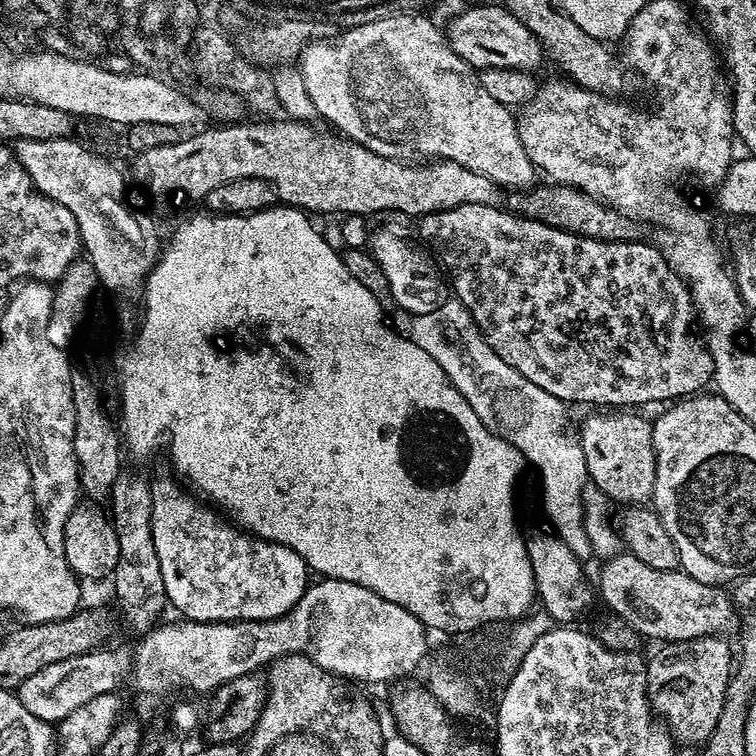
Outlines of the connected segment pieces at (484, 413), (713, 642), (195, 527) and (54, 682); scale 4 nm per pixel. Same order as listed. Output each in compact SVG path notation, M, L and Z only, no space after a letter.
M450 298L430 314L411 316L409 312L396 310L391 313L390 323L400 335L426 350L442 366L449 382L470 402L474 414L478 414L495 436L513 444L525 461L536 467L540 475L540 500L555 535L581 562L593 559L590 538L586 538L584 529L584 508L580 505L580 494L589 483L586 458L579 443L573 437L571 440L564 429L565 401L546 394L530 378L522 378L514 366L506 366L481 336L480 327L472 321L470 310L460 300Z
M703 636L702 638L694 638L693 640L678 640L675 642L665 643L651 657L647 657L648 666L648 703L652 706L652 711L656 713L659 719L668 725L673 736L677 741L683 742L688 746L703 746L710 738L710 734L714 730L714 726L718 726L718 714L722 714L722 706L726 702L726 690L728 689L728 680L734 671L734 648L724 641L720 636Z
M172 480L151 481L153 542L162 570L162 582L165 583L167 603L171 607L176 607L184 620L197 620L200 624L230 624L238 620L277 620L278 617L285 616L300 601L309 586L310 569L307 562L286 546L269 540L259 540L252 533L236 527L215 507L209 506L191 491L183 487L180 489L175 484L177 481Z
M104 651L87 652L73 660L54 662L54 666L46 666L38 670L38 674L26 678L26 682L22 682L18 689L22 706L26 706L34 718L42 718L45 724L56 726L71 712L78 710L78 706L86 706L90 698L116 692L128 672L128 656L124 652Z

